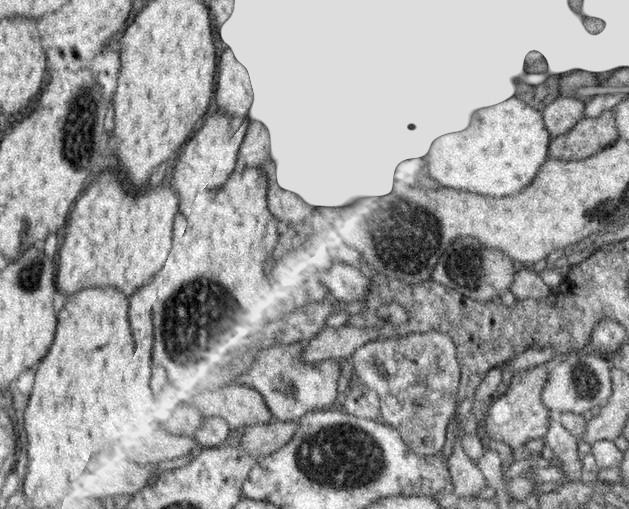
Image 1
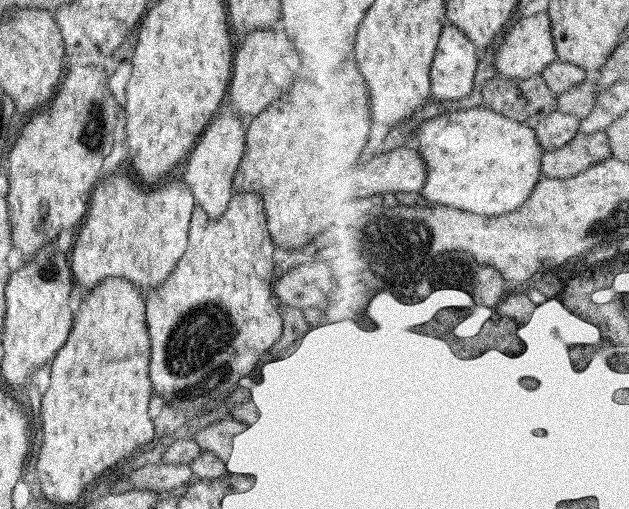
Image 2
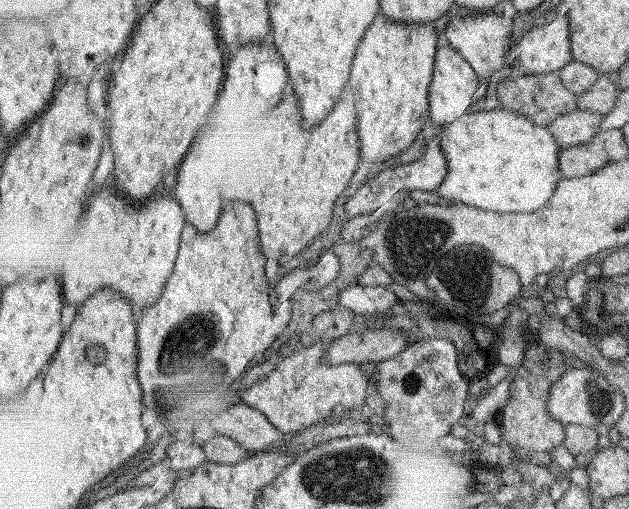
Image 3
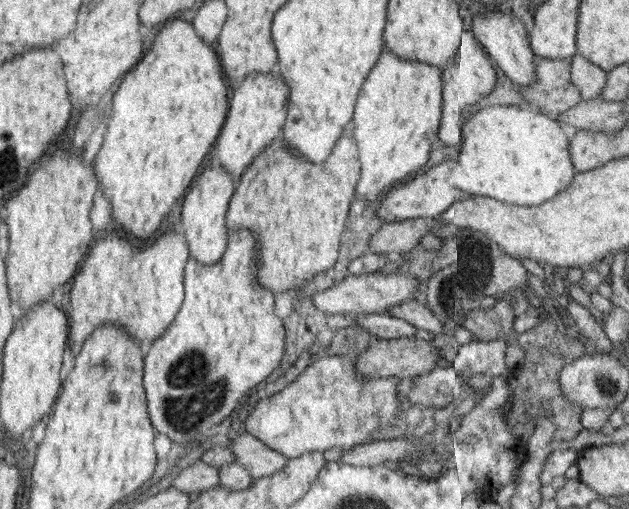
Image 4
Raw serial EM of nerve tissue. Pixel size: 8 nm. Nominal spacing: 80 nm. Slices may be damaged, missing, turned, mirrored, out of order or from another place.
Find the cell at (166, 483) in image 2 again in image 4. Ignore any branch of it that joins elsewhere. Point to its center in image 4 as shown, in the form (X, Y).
(200, 476)

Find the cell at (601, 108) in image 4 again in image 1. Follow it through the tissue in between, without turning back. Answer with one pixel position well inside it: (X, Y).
(560, 116)

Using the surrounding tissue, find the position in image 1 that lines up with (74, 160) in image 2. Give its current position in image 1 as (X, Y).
(58, 177)

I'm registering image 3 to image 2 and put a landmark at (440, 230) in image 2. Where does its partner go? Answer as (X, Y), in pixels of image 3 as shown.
(448, 229)

